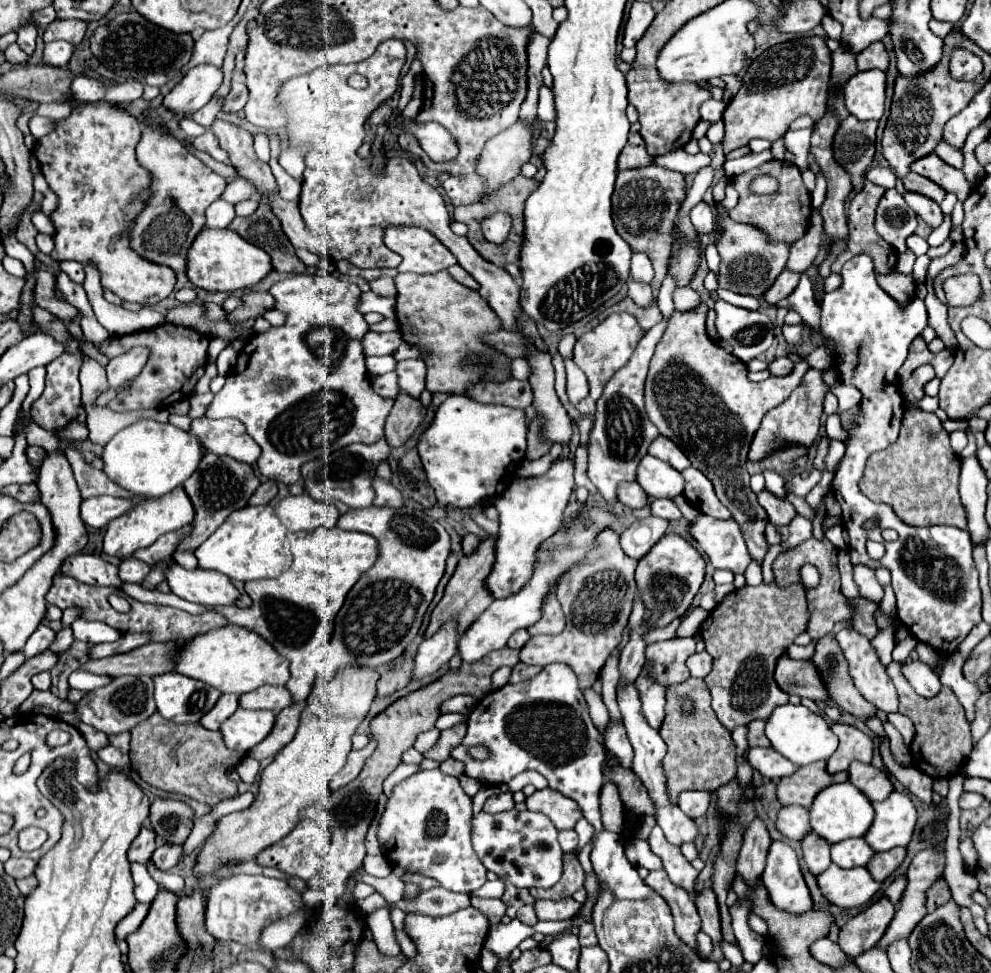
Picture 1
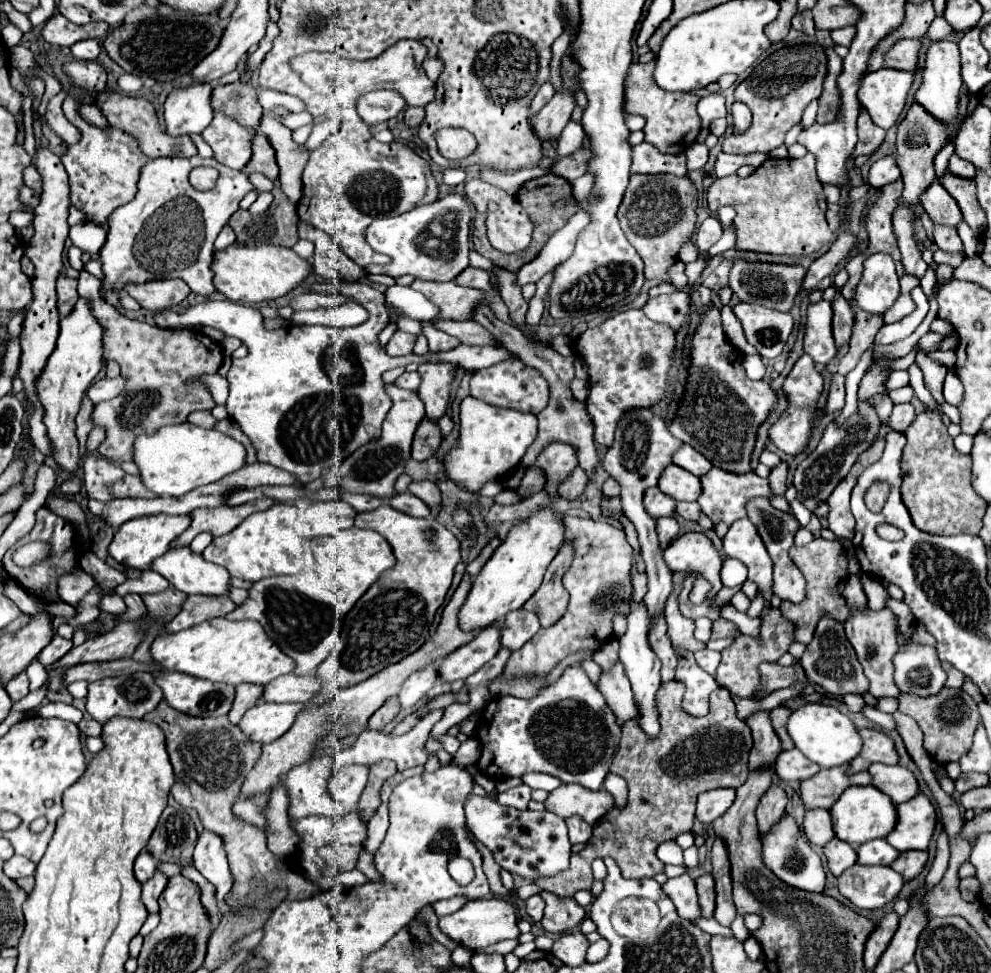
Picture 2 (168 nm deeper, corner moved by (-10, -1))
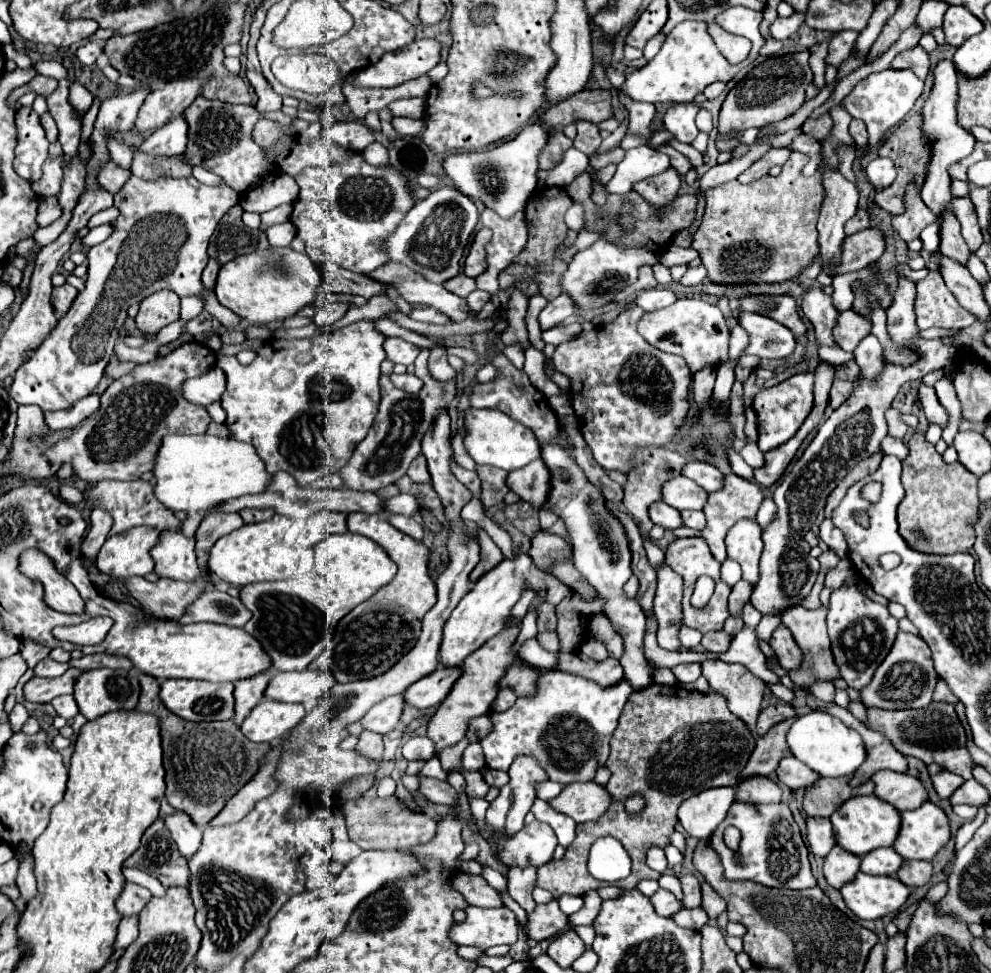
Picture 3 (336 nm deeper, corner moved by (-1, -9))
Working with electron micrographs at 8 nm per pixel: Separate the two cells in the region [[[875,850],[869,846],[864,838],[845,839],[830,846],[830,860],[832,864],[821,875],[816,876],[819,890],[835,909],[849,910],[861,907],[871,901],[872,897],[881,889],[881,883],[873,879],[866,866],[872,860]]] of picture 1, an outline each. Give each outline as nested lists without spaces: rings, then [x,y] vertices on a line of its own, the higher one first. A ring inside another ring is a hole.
[[[864,838],[845,839],[830,846],[830,860],[842,869],[867,866],[875,850]]]
[[[832,863],[816,879],[824,897],[835,909],[842,910],[869,903],[882,886],[882,882],[871,877],[866,866],[842,869]]]

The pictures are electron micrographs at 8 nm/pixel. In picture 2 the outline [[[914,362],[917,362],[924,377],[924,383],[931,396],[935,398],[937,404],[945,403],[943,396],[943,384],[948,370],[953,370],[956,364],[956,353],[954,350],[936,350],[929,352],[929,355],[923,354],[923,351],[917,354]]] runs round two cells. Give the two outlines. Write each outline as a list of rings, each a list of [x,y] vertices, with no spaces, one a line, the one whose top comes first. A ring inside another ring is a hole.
[[[936,350],[933,352],[929,352],[929,358],[932,358],[932,360],[939,361],[940,364],[943,364],[943,366],[947,367],[949,370],[953,370],[954,366],[956,364],[956,353],[954,350]]]
[[[923,351],[917,354],[914,362],[917,362],[918,367],[921,369],[924,377],[924,383],[931,396],[935,398],[937,404],[945,403],[943,396],[943,384],[947,375],[947,367],[940,364],[939,361],[932,360],[927,354],[923,354]]]

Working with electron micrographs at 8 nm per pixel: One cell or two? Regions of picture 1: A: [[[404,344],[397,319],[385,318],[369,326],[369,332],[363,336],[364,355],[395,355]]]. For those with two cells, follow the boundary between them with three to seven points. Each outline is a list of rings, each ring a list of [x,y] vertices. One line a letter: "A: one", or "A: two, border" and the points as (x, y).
A: two, border (399, 330), (391, 332), (369, 331)

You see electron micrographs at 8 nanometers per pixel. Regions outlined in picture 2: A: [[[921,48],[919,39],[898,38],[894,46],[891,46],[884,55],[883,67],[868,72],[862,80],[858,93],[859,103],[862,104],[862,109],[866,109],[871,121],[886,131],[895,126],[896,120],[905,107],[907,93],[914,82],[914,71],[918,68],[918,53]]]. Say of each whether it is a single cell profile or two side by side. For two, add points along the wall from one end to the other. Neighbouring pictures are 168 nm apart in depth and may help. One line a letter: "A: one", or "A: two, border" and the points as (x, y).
A: two, border (883, 67), (902, 69), (913, 73)

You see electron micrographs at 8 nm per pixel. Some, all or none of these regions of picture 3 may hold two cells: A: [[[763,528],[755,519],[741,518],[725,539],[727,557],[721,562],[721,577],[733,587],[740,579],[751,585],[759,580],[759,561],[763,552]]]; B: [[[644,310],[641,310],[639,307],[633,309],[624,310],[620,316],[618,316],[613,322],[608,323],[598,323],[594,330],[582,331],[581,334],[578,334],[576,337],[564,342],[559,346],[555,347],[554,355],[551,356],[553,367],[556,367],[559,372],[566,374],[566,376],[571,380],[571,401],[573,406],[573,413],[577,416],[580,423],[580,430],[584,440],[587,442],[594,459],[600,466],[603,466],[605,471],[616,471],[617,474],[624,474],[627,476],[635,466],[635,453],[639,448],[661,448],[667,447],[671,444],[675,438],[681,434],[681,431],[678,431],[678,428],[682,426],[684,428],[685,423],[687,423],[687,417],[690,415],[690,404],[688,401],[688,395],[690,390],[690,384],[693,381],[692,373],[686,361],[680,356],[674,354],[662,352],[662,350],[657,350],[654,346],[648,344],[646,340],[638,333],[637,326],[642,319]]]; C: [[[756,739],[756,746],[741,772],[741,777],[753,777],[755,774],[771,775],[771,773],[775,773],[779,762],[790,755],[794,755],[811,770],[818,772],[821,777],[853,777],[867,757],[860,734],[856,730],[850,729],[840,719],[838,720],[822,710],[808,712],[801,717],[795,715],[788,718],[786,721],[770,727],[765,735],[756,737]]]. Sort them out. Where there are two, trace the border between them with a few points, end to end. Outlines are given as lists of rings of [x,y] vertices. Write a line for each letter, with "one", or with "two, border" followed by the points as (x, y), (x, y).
A: two, border (727, 557), (733, 559), (738, 564), (742, 578)
B: one
C: two, border (798, 717), (786, 733), (786, 745), (791, 754)

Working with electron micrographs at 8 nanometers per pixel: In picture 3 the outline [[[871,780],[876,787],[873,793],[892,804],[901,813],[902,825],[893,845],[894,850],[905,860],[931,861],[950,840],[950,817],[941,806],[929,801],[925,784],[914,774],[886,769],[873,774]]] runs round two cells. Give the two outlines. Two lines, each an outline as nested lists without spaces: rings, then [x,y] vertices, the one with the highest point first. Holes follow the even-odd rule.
[[[880,770],[873,774],[874,794],[889,802],[900,813],[916,810],[929,801],[925,784],[914,774]]]
[[[926,801],[916,810],[902,812],[901,817],[902,825],[893,848],[905,860],[931,861],[940,849],[948,844],[951,837],[951,820],[935,802]]]

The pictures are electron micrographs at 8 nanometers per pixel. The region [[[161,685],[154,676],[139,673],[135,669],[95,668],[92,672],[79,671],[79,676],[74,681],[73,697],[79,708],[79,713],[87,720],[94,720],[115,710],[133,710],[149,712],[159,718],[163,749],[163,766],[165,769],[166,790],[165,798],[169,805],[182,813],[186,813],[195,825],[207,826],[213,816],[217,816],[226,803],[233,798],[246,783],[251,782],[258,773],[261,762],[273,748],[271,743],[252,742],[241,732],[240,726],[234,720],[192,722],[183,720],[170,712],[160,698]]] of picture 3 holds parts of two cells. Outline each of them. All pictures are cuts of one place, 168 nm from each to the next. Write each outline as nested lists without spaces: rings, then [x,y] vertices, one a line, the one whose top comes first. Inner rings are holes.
[[[95,668],[92,672],[79,671],[74,681],[73,697],[79,713],[87,720],[94,720],[115,710],[133,710],[137,707],[141,692],[139,671],[131,669]]]
[[[139,673],[139,684],[141,692],[136,709],[149,712],[159,718],[161,726],[161,738],[163,749],[163,766],[165,769],[166,790],[165,798],[169,805],[182,813],[186,813],[195,825],[207,826],[213,816],[217,816],[226,803],[233,798],[246,783],[251,782],[254,775],[258,773],[261,762],[273,748],[271,743],[252,742],[241,732],[240,726],[234,720],[192,722],[183,720],[176,714],[170,712],[160,698],[161,685],[154,676]]]

